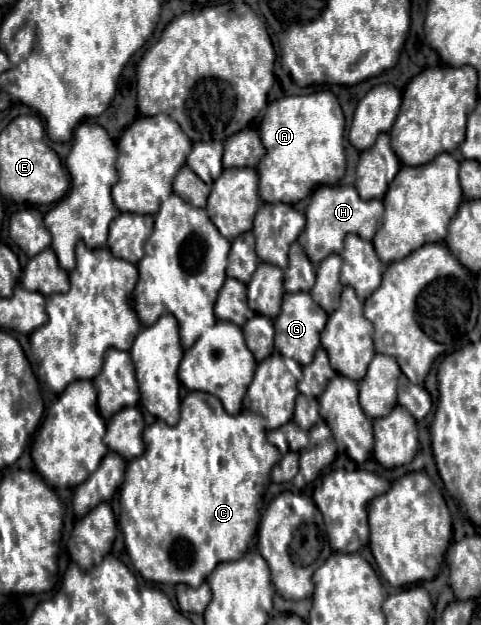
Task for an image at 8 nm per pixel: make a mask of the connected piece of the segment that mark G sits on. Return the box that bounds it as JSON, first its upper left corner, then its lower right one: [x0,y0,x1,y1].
[275,291,327,365]

